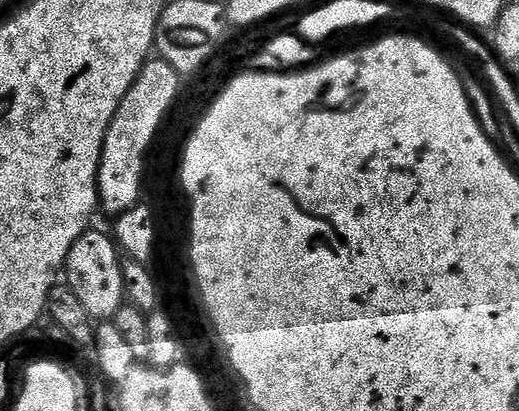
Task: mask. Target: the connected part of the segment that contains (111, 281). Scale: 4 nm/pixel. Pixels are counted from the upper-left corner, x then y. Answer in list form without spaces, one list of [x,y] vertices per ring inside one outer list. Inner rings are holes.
[[[88,229],[73,244],[67,257],[65,282],[75,293],[77,300],[85,304],[85,312],[89,312],[92,320],[111,320],[125,304],[121,254],[110,233],[102,234],[95,229]]]

